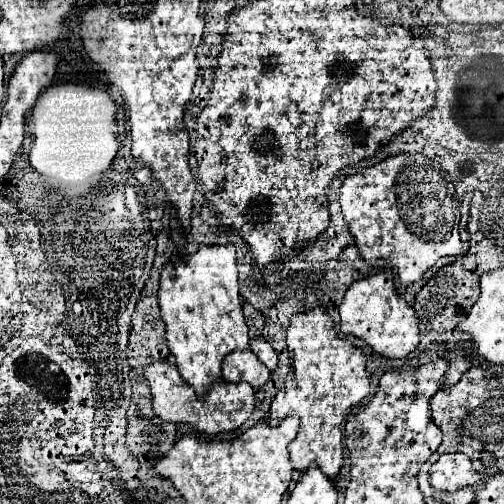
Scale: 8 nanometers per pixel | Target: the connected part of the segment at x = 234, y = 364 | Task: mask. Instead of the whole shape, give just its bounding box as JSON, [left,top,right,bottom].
[222,349,270,389]

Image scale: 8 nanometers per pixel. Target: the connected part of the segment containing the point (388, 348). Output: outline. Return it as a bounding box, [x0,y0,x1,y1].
[340,269,420,359]

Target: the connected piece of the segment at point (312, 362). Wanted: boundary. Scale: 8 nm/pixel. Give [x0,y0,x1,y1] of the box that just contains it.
[268,307,370,479]

